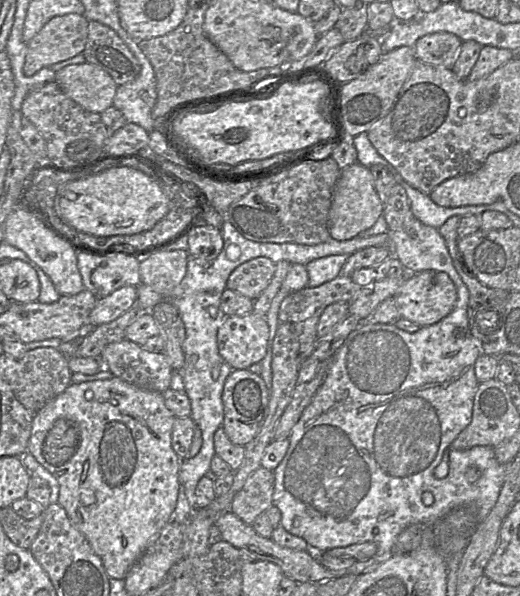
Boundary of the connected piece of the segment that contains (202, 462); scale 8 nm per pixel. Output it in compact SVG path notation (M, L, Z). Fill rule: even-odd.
M224 221L221 234L223 237L223 249L216 259L206 261L188 256L187 272L180 283L182 295L173 299L186 330L184 342L184 366L182 378L184 392L190 399L190 418L202 433L202 446L198 454L193 458L182 459L178 474L180 489L176 508L173 513L173 521L184 524L188 518L185 513L184 495L186 495L191 509L195 507L195 489L199 480L210 472L212 458L216 455L214 449L214 434L222 427L224 420L224 406L222 393L225 381L233 370L218 352L217 332L222 322L227 317L221 309L220 299L226 289L230 274L241 264L257 258L266 257L277 263L287 261L291 264L307 265L313 260L330 255L351 255L357 251L371 246L386 247L391 252L389 235L379 234L372 237L355 237L347 241L337 241L329 238L316 245L302 245L296 243L258 243L246 239L229 221ZM210 266L209 269L207 267Z

